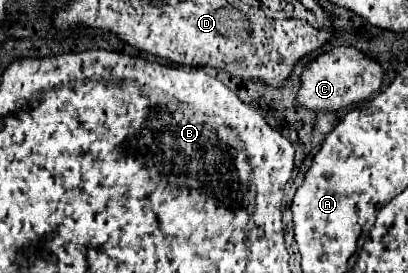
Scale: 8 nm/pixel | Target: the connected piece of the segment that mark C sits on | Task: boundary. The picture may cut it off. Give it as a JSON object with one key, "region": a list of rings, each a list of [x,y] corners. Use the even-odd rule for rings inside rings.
{"region":[[[336,47],[330,53],[322,53],[304,69],[302,87],[298,91],[298,105],[312,111],[338,111],[346,105],[364,101],[372,93],[380,91],[382,75],[384,71],[380,63],[368,59],[364,53],[352,47]]]}

